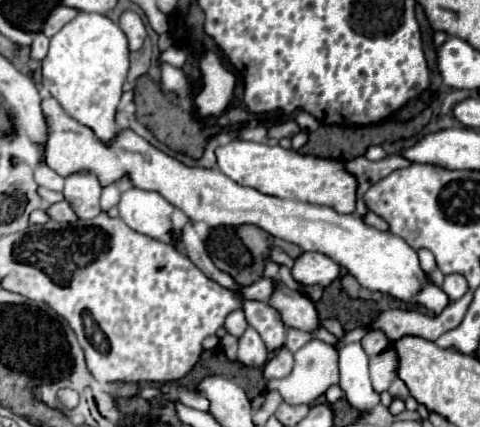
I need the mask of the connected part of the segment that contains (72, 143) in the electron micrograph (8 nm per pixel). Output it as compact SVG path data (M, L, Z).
M53 97L43 99L41 105L49 129L45 159L47 165L55 169L61 177L77 171L89 171L99 177L101 185L109 185L113 181L119 181L123 173L129 173L135 187L161 193L191 221L203 221L211 227L239 227L243 223L257 225L277 239L299 245L303 251L319 251L331 257L341 267L345 267L363 287L387 293L405 303L419 303L435 315L439 315L451 303L441 287L427 281L427 273L421 269L417 251L411 249L411 245L407 245L401 237L395 237L389 231L371 229L361 217L341 215L331 207L271 197L259 193L253 187L243 187L231 181L225 173L217 169L185 167L183 163L155 149L151 143L147 143L143 137L129 129L121 131L111 147L105 147L91 129L69 117Z

